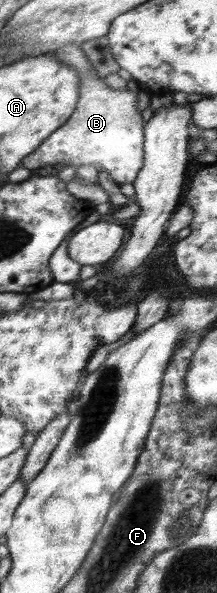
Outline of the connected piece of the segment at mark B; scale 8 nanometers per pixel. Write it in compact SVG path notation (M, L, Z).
M68 43L56 49L55 58L61 63L73 66L79 76L79 97L75 112L63 127L58 127L33 153L30 153L20 167L38 171L41 167L65 163L71 167L93 165L105 169L117 184L133 184L144 164L144 125L142 113L137 108L137 93L128 89L110 88L93 69L83 55L81 46Z

